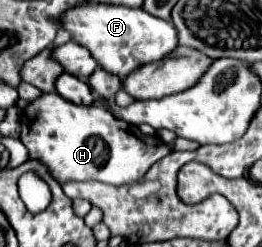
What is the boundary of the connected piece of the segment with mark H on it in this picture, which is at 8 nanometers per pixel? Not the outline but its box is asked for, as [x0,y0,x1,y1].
[21,93,171,185]

